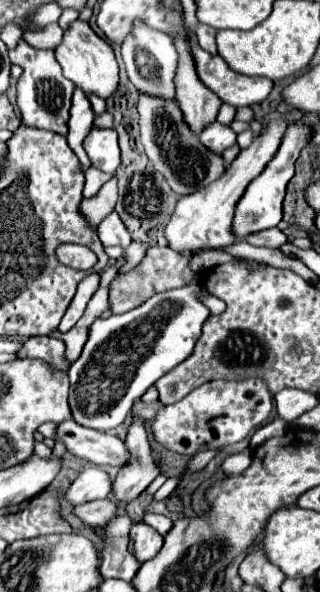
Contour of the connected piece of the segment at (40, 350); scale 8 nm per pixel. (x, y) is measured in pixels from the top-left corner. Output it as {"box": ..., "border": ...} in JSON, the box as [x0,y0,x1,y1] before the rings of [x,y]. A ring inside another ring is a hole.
{"box":[17,336,69,372],"border":[[[33,336],[23,342],[17,358],[37,358],[47,362],[53,370],[67,372],[69,362],[65,358],[65,342],[51,336]]]}

